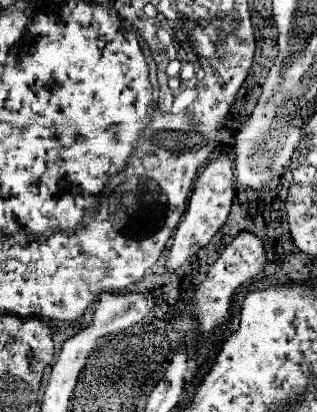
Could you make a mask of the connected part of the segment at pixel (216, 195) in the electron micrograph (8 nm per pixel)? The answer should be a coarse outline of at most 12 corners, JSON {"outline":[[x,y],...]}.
{"outline":[[227,157],[195,181],[175,229],[165,271],[173,273],[225,225],[233,201]]}

